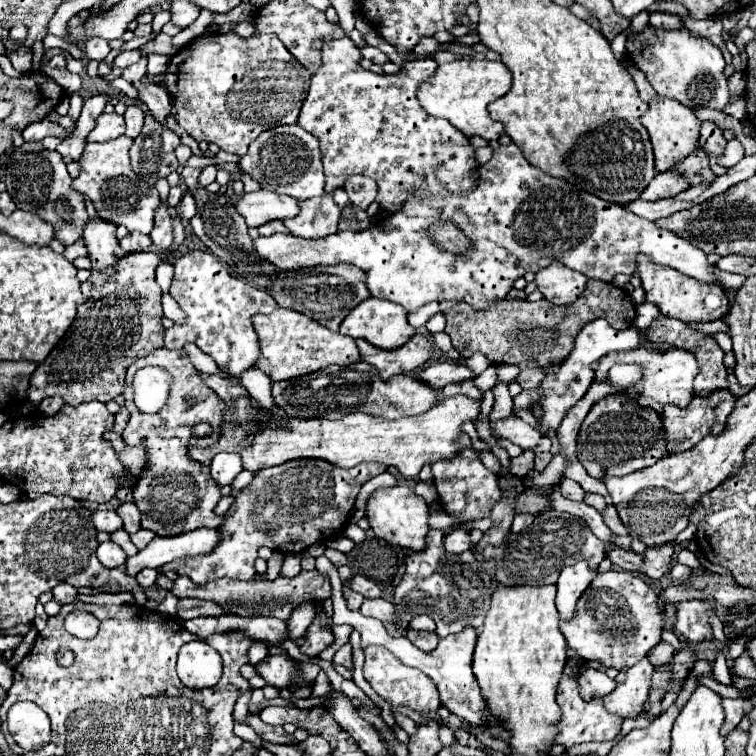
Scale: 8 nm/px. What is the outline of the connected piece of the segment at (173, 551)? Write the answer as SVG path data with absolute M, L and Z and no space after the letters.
M195 529L191 533L181 533L175 537L155 537L137 555L127 557L123 567L127 575L135 577L145 567L159 569L165 563L171 563L175 559L211 553L217 543L219 543L217 529Z

